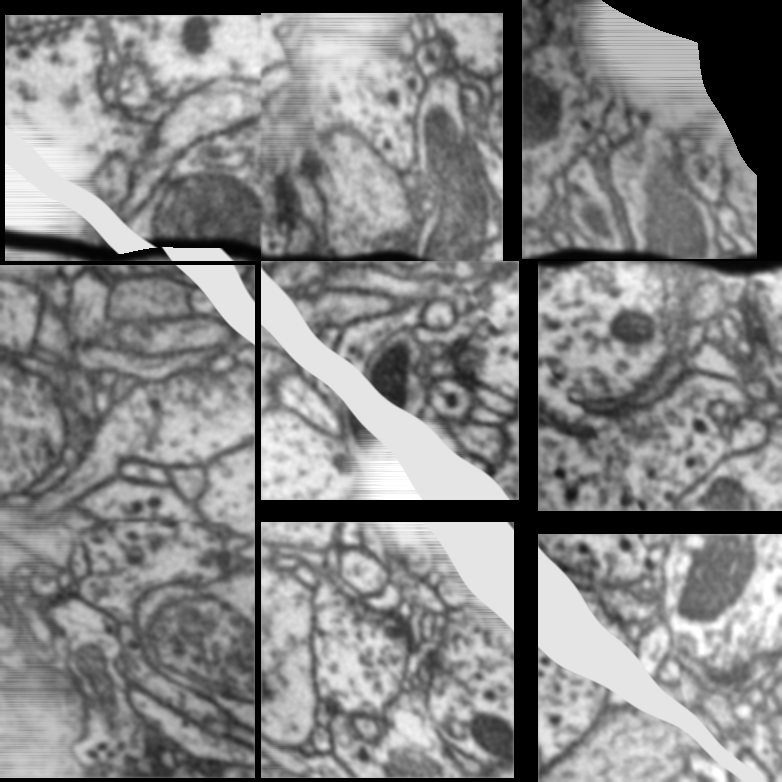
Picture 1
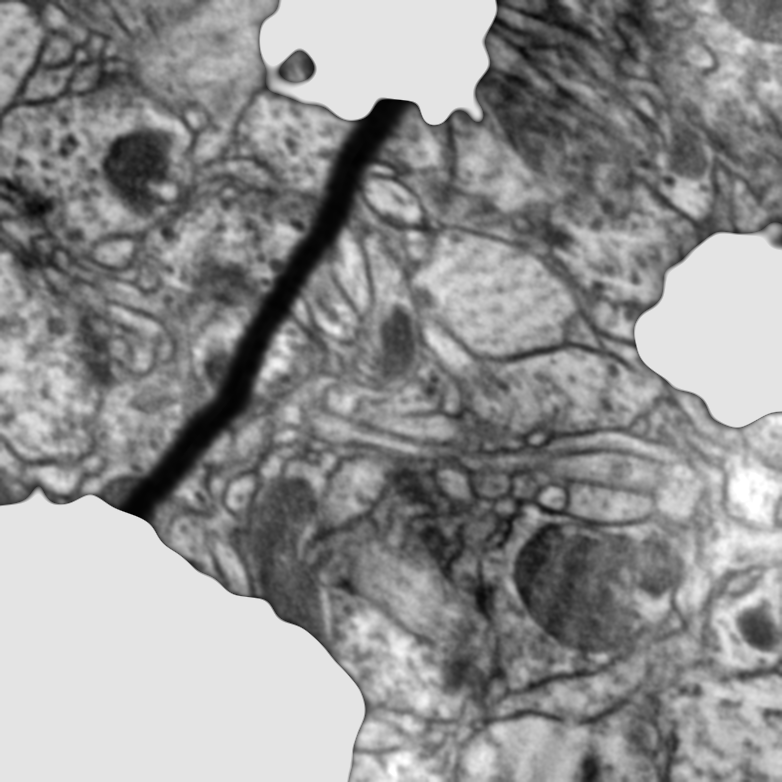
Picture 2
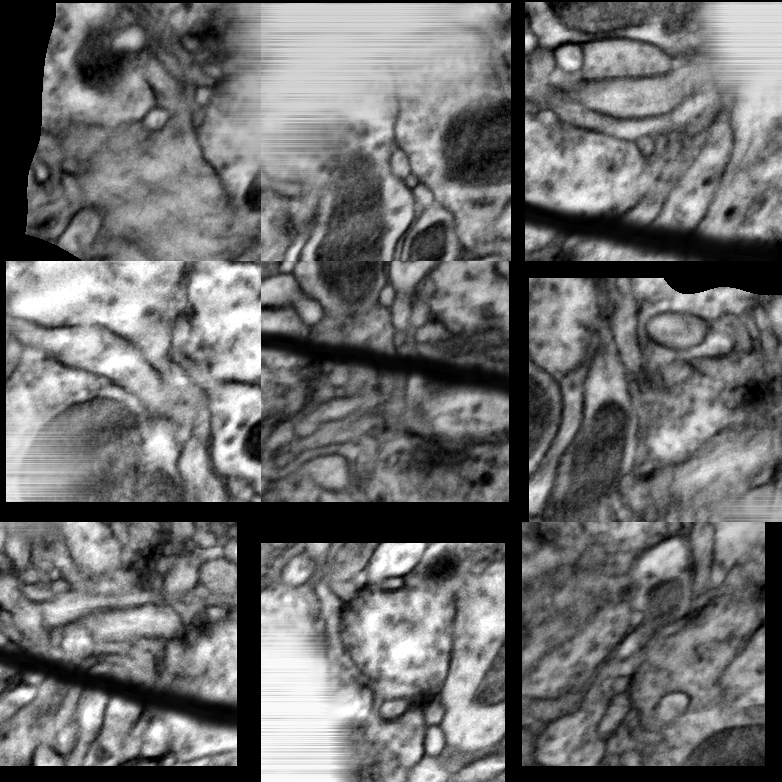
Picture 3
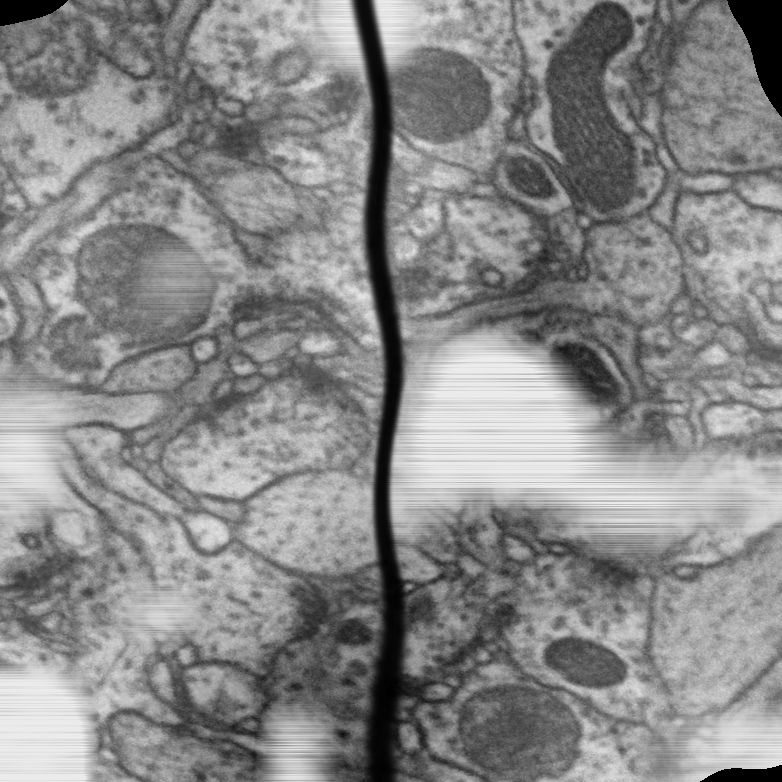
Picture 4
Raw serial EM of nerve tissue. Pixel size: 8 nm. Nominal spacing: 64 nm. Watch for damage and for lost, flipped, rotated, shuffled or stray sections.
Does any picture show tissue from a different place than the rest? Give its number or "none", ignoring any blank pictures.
none

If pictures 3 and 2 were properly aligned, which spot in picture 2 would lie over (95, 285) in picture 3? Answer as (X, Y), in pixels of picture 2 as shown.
(575, 759)

